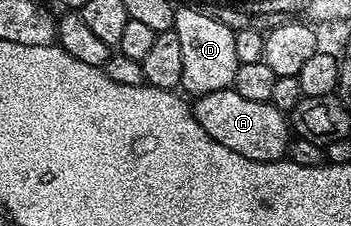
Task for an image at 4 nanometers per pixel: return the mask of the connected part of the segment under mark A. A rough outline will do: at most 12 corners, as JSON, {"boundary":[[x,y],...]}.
{"boundary":[[228,89],[193,110],[217,145],[272,163],[288,154],[289,119]]}

